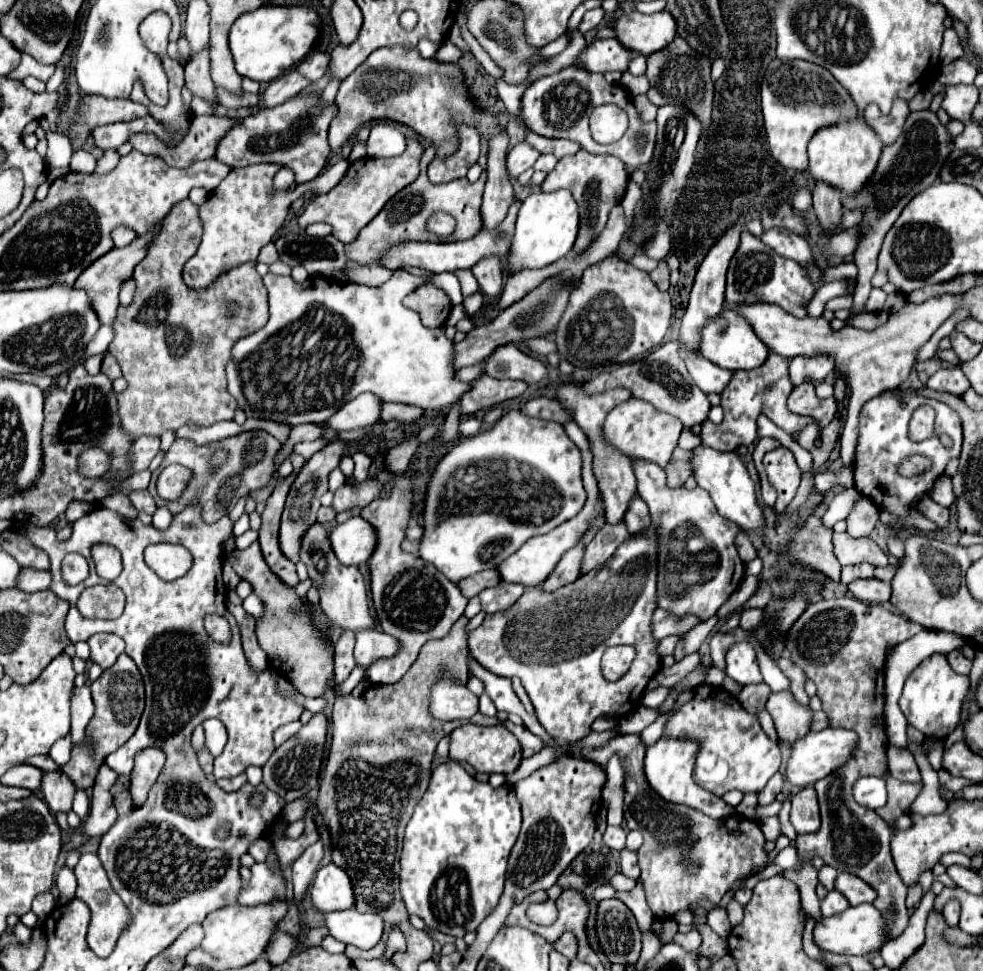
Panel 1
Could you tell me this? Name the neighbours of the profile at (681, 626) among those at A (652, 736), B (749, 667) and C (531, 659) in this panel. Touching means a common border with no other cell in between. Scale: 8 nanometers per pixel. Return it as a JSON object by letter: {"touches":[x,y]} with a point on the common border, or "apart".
{"A":"apart","B":"apart","C":{"touches":[649,626]}}

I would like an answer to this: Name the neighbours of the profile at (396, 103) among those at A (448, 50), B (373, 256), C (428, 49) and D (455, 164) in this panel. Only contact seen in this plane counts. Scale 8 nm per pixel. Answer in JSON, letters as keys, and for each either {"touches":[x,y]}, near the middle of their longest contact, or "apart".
{"A":{"touches":[445,61]},"B":{"touches":[481,199]},"C":{"touches":[423,56]},"D":{"touches":[458,139]}}

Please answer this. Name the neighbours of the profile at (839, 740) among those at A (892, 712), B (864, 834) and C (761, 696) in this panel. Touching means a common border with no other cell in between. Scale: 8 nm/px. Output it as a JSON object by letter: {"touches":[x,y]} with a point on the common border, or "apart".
{"A":"apart","B":{"touches":[849,753]},"C":"apart"}

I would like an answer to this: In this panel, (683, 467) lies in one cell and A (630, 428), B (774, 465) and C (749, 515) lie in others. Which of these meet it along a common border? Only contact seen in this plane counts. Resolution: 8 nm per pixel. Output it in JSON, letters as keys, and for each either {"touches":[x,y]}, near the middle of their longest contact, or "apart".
{"A":{"touches":[671,457]},"B":"apart","C":{"touches":[691,463]}}

